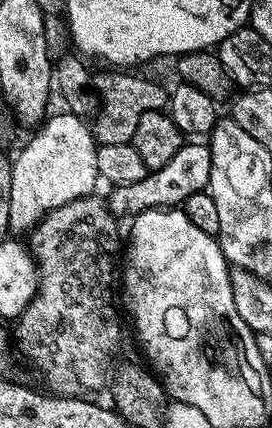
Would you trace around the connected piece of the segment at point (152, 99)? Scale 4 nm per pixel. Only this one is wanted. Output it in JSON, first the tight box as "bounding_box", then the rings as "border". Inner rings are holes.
{"bounding_box":[93,70,169,144],"border":[[[127,70],[96,71],[93,76],[93,88],[97,93],[97,111],[93,117],[94,137],[99,144],[129,144],[137,134],[137,122],[150,112],[166,109],[169,104],[169,92],[155,80],[146,80],[143,76],[130,76]]]}

